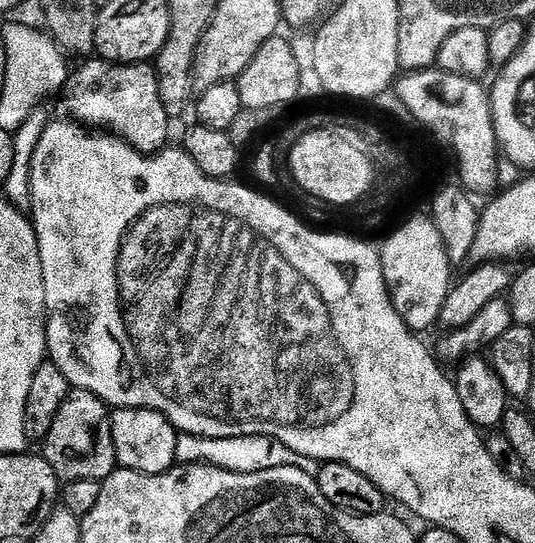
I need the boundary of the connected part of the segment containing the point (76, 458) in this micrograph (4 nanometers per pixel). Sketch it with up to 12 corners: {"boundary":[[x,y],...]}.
{"boundary":[[74,388],[44,441],[59,481],[118,468],[111,409]]}

